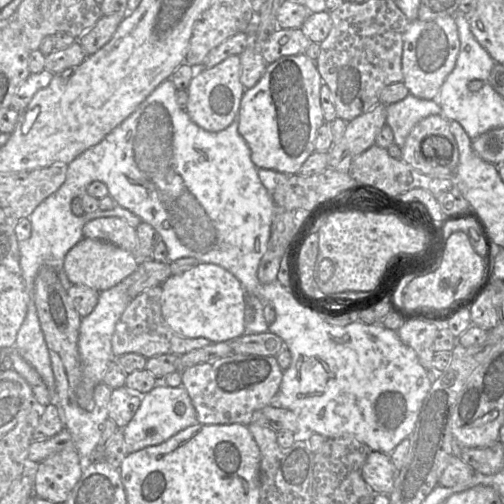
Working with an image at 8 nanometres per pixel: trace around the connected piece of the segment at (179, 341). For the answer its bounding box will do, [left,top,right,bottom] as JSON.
[112,285,211,359]

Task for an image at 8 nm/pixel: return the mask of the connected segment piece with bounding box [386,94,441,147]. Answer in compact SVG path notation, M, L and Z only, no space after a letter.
M409 94L406 98L386 105L386 125L394 134L394 143L400 147L411 130L430 115L441 115L441 108L434 99L422 99Z

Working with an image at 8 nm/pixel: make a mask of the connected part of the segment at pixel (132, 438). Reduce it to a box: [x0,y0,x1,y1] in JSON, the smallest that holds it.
[123,386,197,454]

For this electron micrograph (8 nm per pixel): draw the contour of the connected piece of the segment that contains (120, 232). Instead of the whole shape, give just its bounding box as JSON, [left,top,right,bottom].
[83,217,138,253]

